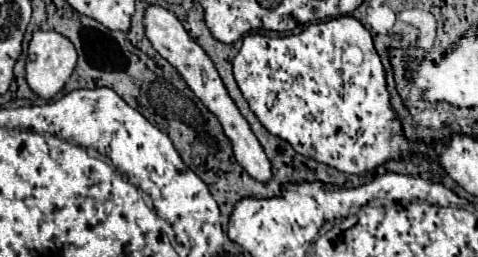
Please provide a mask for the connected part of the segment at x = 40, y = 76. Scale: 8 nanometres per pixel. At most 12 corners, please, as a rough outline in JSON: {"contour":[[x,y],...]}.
{"contour":[[34,31],[26,81],[50,99],[78,61],[74,43]]}

